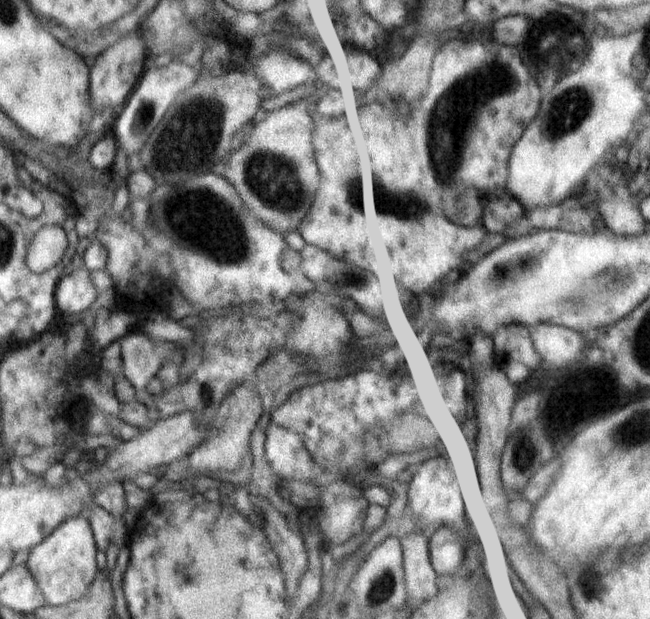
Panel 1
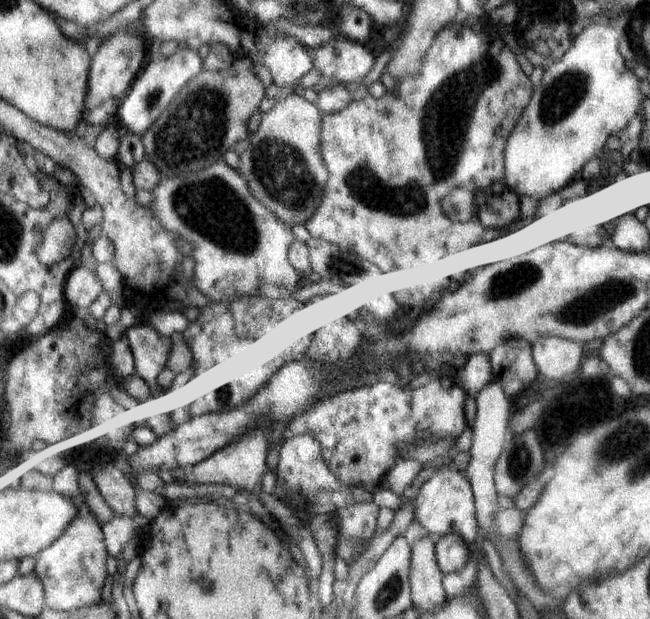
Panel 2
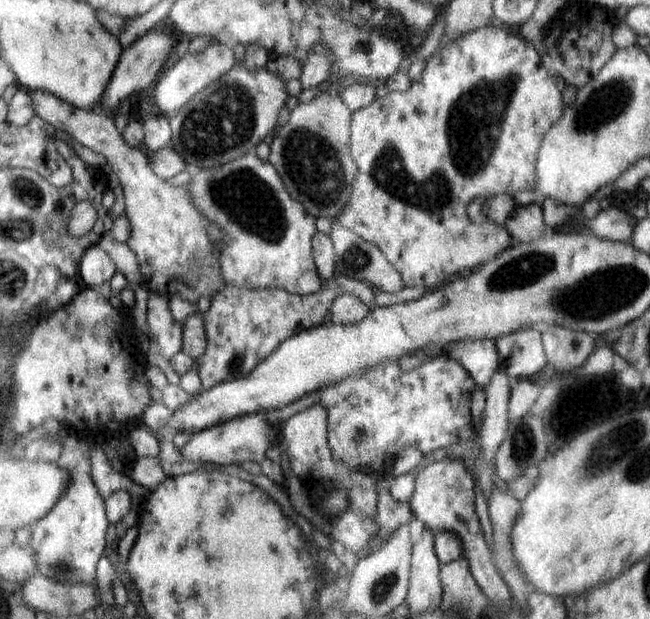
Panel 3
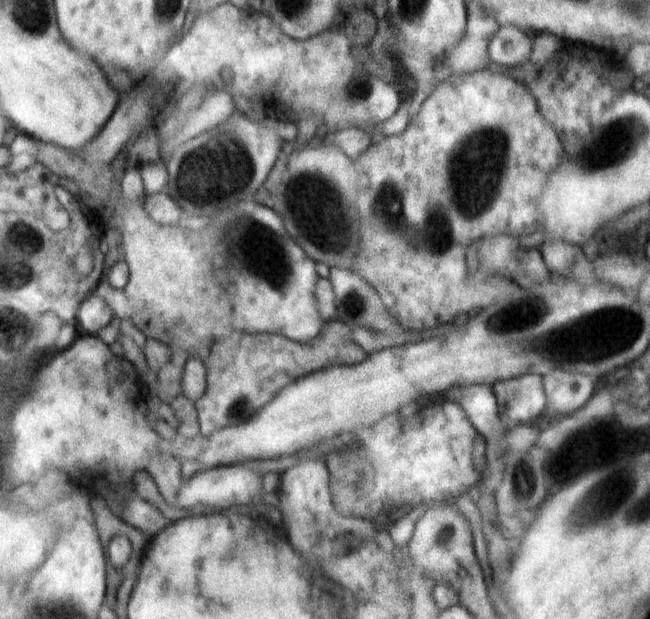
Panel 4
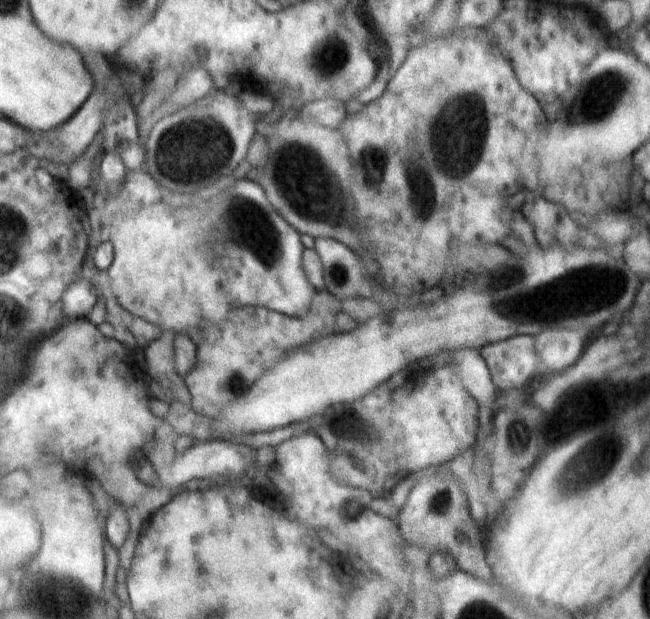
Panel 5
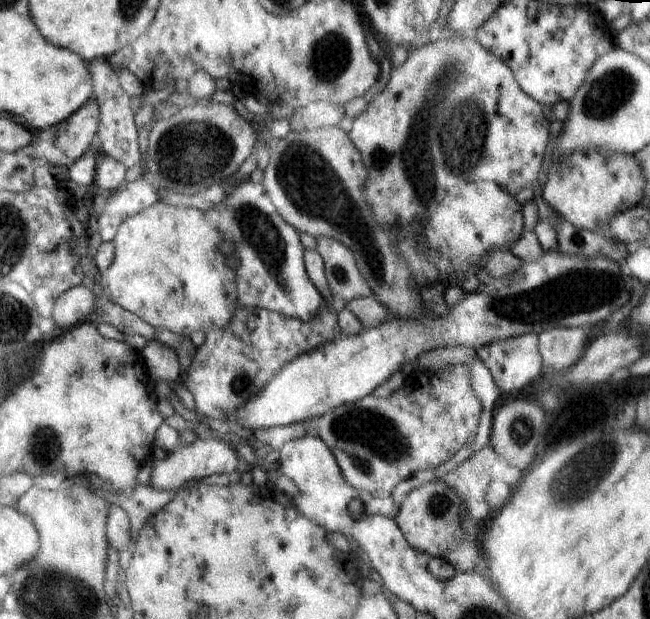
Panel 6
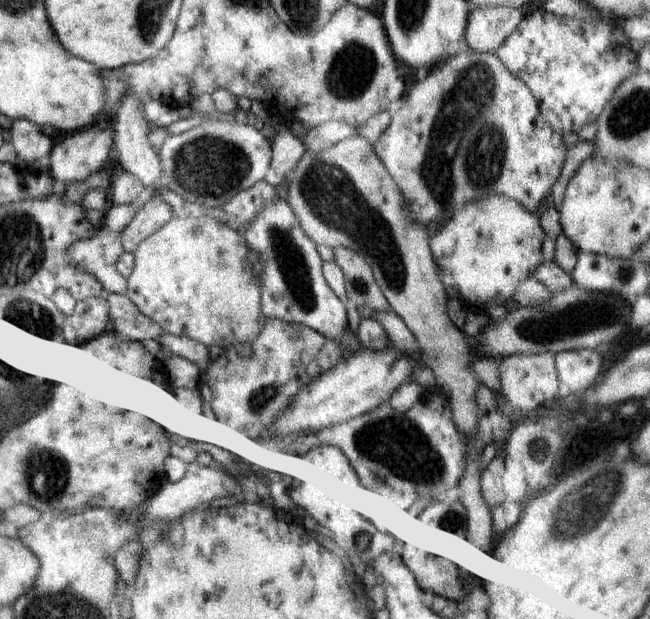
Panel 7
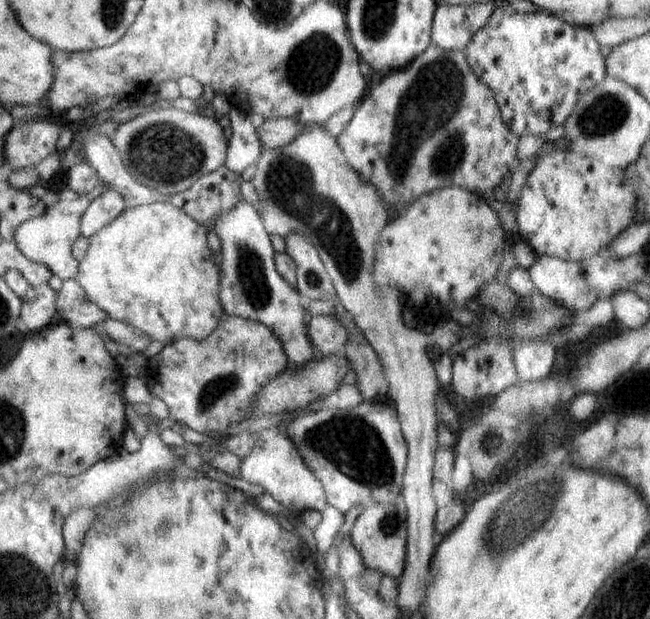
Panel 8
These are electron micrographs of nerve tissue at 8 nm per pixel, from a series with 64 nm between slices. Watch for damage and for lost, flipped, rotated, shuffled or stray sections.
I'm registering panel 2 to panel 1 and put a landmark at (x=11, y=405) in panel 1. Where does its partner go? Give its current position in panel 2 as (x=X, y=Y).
(x=19, y=400)

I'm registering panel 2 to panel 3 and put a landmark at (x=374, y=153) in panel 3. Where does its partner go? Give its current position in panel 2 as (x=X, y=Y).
(x=350, y=160)

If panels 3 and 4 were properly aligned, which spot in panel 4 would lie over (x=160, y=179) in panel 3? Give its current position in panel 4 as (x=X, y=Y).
(x=158, y=224)

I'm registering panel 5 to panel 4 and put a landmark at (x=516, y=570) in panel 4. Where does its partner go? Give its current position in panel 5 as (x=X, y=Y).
(x=514, y=531)

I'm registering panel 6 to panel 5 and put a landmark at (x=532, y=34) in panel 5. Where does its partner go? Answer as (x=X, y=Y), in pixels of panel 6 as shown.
(x=532, y=34)

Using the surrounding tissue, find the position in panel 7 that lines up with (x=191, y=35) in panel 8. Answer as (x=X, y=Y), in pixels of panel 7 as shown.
(x=227, y=50)

